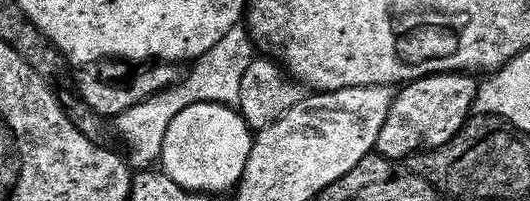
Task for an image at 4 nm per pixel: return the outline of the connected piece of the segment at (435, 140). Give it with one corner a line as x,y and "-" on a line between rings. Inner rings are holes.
441,74
439,76
427,76
424,80
414,80
410,84
403,85
395,93
392,101
392,109
386,118
386,126
378,137
376,152
388,160
407,161
425,150
443,148
449,144
468,123
477,103
478,88
472,85
473,77
468,74

